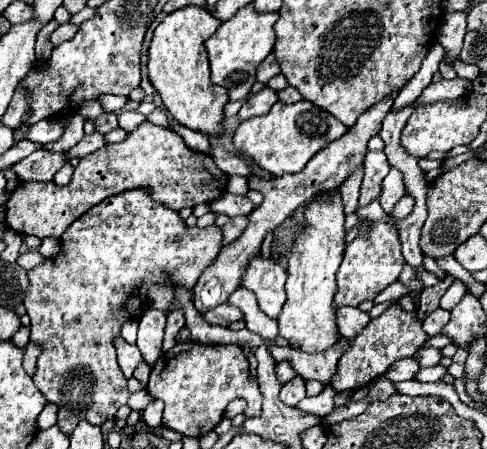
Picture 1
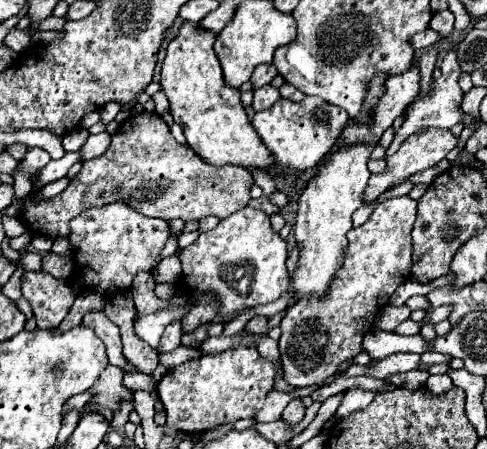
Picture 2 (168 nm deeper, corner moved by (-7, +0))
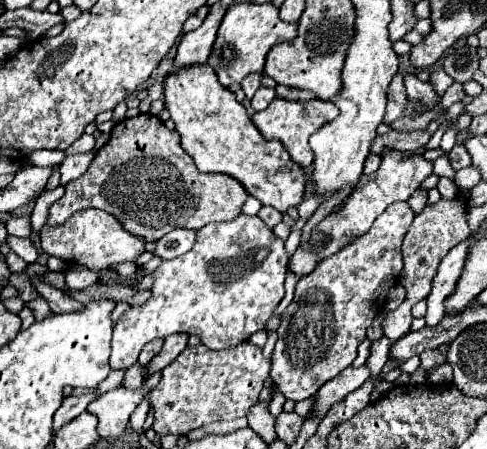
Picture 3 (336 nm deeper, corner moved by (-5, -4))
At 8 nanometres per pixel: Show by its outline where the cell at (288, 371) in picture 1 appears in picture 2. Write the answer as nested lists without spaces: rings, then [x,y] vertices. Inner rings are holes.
[[[392,197],[384,203],[380,203],[370,219],[348,231],[350,245],[346,249],[346,259],[342,263],[342,269],[336,273],[336,281],[332,283],[330,291],[324,297],[304,297],[304,301],[296,301],[292,307],[286,309],[282,317],[282,337],[278,341],[280,353],[282,353],[282,367],[284,367],[284,379],[294,387],[308,387],[318,385],[330,375],[336,373],[338,365],[354,355],[360,353],[362,337],[368,329],[374,327],[372,321],[376,321],[376,313],[382,305],[388,303],[388,297],[408,279],[408,269],[412,269],[412,225],[416,221],[416,209],[418,203],[404,197]]]

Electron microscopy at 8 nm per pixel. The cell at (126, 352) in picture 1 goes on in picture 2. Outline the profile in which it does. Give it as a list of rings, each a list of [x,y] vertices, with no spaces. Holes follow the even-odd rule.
[[[96,311],[96,313],[86,313],[84,315],[84,321],[88,319],[88,323],[92,325],[92,329],[96,331],[96,335],[104,341],[106,345],[106,351],[108,351],[108,361],[120,369],[124,369],[126,373],[136,373],[136,367],[124,359],[124,353],[122,353],[122,341],[120,341],[120,329],[102,313],[102,311]]]

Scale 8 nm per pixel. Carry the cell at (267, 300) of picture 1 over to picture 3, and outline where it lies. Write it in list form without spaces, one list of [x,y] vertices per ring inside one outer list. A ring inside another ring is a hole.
[[[236,217],[224,223],[210,223],[196,231],[194,247],[170,261],[162,261],[156,271],[152,271],[152,287],[150,299],[140,305],[128,309],[114,325],[112,335],[112,355],[110,369],[128,369],[138,361],[140,349],[152,339],[164,339],[172,333],[188,333],[198,335],[202,345],[208,349],[224,349],[236,347],[238,343],[248,341],[248,337],[256,331],[266,329],[268,319],[272,317],[276,305],[284,297],[284,279],[288,267],[288,253],[284,249],[284,241],[278,239],[270,227],[260,217]]]

